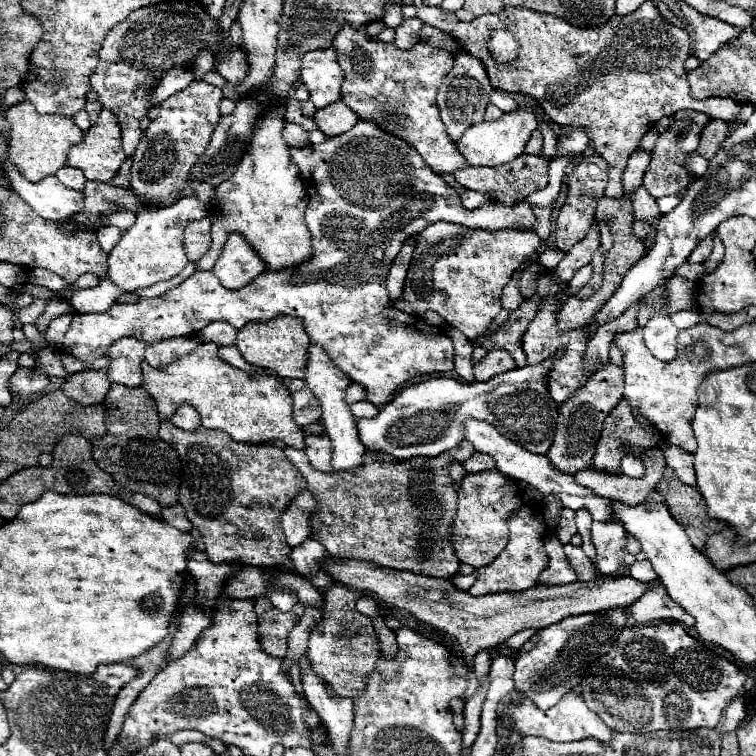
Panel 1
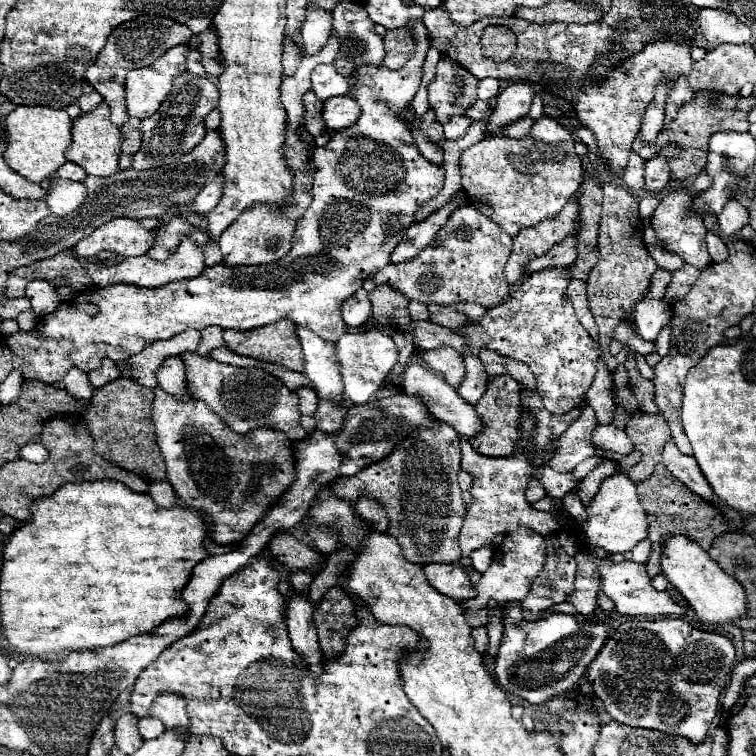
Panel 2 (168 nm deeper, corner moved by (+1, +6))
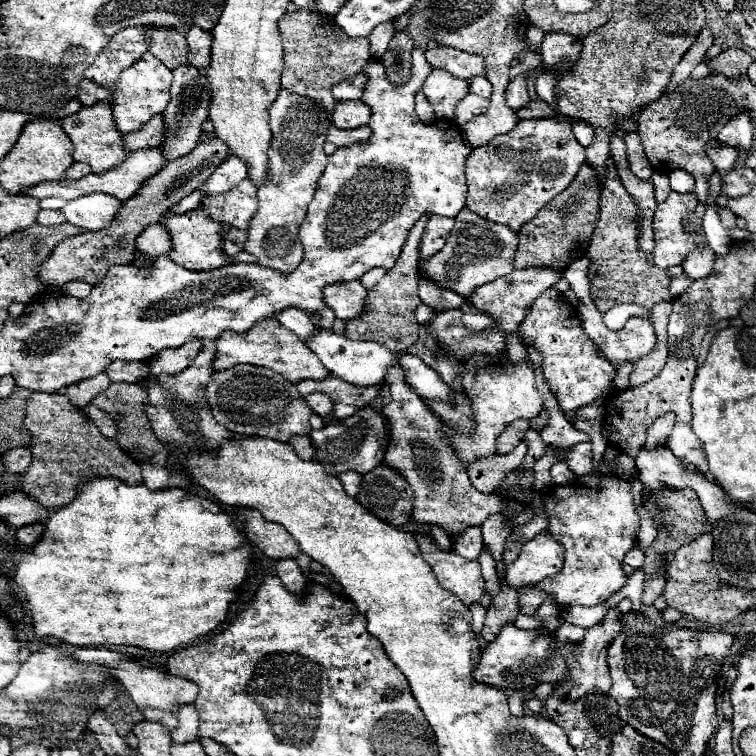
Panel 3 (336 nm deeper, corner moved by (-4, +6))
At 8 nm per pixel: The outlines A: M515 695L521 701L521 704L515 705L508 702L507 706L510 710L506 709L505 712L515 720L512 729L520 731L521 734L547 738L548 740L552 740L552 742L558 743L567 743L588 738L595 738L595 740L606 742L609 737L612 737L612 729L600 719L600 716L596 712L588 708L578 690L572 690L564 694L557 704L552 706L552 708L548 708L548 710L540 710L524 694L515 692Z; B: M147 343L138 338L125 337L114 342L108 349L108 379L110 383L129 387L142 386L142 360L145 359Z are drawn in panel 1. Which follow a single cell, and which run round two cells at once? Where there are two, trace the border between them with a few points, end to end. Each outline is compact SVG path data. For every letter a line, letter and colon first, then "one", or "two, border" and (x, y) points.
A: one
B: one

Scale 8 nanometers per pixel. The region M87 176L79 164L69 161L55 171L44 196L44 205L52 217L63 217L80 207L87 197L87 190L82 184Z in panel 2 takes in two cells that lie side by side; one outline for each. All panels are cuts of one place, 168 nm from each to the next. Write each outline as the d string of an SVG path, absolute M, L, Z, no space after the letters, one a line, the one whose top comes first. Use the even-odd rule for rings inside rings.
M65 162L63 166L59 167L57 171L55 171L53 177L59 177L67 180L73 180L74 182L85 181L85 177L87 177L87 172L79 166L79 164L75 164L75 162Z
M53 177L49 180L44 205L52 217L63 217L80 207L86 197L87 190L81 182Z

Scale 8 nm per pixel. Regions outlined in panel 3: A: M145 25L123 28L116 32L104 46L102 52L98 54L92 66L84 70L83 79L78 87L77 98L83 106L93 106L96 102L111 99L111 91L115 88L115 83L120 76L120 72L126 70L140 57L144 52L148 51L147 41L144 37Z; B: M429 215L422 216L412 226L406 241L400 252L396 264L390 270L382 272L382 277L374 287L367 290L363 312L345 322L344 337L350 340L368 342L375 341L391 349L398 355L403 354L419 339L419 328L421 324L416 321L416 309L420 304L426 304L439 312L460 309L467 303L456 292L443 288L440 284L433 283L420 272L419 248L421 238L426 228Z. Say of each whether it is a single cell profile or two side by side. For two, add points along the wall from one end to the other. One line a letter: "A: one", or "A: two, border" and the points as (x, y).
A: two, border (83, 77), (97, 83), (111, 90)
B: two, border (420, 272), (417, 275), (416, 292), (422, 302)

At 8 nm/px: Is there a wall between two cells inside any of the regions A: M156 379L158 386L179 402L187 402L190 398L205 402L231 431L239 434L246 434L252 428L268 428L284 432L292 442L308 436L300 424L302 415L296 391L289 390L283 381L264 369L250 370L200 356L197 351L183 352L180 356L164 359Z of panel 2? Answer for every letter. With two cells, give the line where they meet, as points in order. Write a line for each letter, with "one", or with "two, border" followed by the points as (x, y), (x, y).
A: two, border (180, 356), (179, 359), (184, 367), (185, 386), (190, 397)

